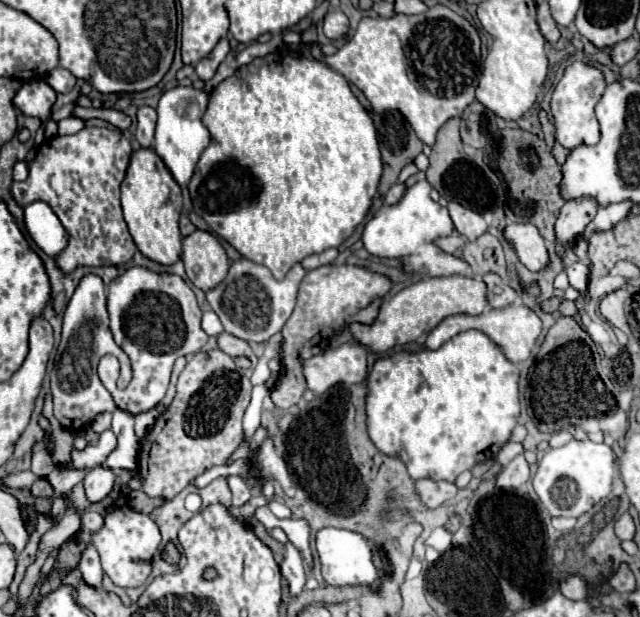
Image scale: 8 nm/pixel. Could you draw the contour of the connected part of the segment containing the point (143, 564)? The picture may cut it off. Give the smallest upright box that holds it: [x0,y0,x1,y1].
[88,495,160,589]

